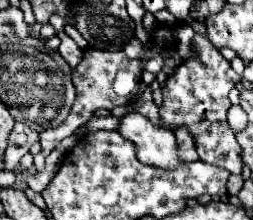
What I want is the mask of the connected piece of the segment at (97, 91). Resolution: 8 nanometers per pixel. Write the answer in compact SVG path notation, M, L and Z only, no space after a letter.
M83 49L83 59L77 67L71 69L71 79L73 79L73 85L77 89L77 97L75 97L75 103L71 107L71 113L69 117L65 119L65 123L57 129L47 129L41 133L41 147L43 147L43 153L35 155L35 169L41 171L43 169L43 163L45 163L45 157L53 151L53 147L73 135L81 125L85 125L91 115L95 113L95 109L113 109L117 105L125 105L129 103L131 99L137 97L139 93L139 81L141 81L141 57L137 59L127 59L123 50L102 50L102 49Z

